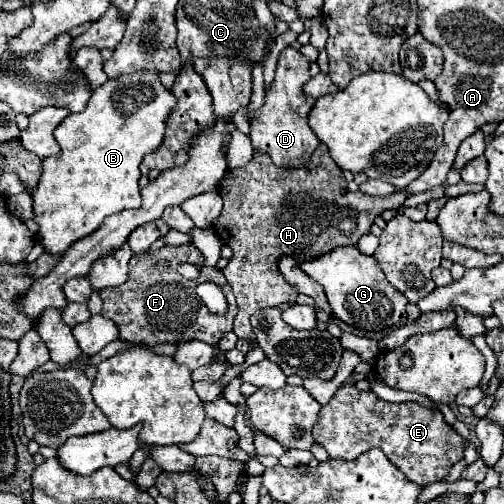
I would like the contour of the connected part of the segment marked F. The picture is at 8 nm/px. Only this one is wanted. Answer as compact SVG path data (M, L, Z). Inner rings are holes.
M194 244L162 246L158 252L146 252L140 256L132 256L130 268L128 268L128 280L114 288L102 288L98 294L104 300L102 316L110 318L118 324L120 338L128 340L128 342L136 342L136 344L148 344L148 346L164 344L164 342L176 344L176 342L188 342L188 340L202 340L208 344L218 344L220 338L232 330L232 320L238 312L236 300L232 296L232 290L230 290L222 270L204 266L204 256ZM160 260L168 260L170 270L166 270L166 272L154 270L154 264ZM184 262L202 266L200 276L196 280L188 280L188 278L180 276L178 266ZM200 282L214 282L222 288L222 292L230 304L226 314L222 314L222 316L210 314L206 304L194 292Z

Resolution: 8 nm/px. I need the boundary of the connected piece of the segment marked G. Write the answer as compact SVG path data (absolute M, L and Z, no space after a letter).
M336 248L334 252L318 256L316 260L304 262L300 268L308 272L312 280L322 284L334 316L362 332L392 330L406 320L408 300L390 286L376 260L362 254L358 248Z

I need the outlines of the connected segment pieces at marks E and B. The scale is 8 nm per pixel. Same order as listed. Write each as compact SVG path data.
M344 384L332 400L322 406L320 420L312 432L314 442L324 446L332 458L340 460L356 460L360 454L380 448L388 460L418 486L444 480L450 468L462 460L464 452L464 440L446 424L442 412L424 408L416 402L392 404L378 398L372 390L358 390L354 384Z
M136 70L110 78L104 86L92 92L86 108L78 114L70 114L54 130L54 138L60 144L60 154L44 158L42 176L38 186L32 190L34 220L40 224L38 240L50 254L62 254L72 242L92 234L104 218L122 212L126 208L140 206L140 164L146 154L160 148L166 134L166 122L176 106L176 96L160 82L156 70Z

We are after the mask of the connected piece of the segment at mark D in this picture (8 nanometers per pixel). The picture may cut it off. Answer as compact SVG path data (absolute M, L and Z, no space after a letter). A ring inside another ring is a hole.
M284 48L278 58L278 68L270 90L266 90L266 102L254 112L250 122L250 140L254 150L266 152L276 166L300 168L312 158L312 152L320 144L308 124L308 114L314 100L302 92L302 86L310 80L310 62L294 48Z

